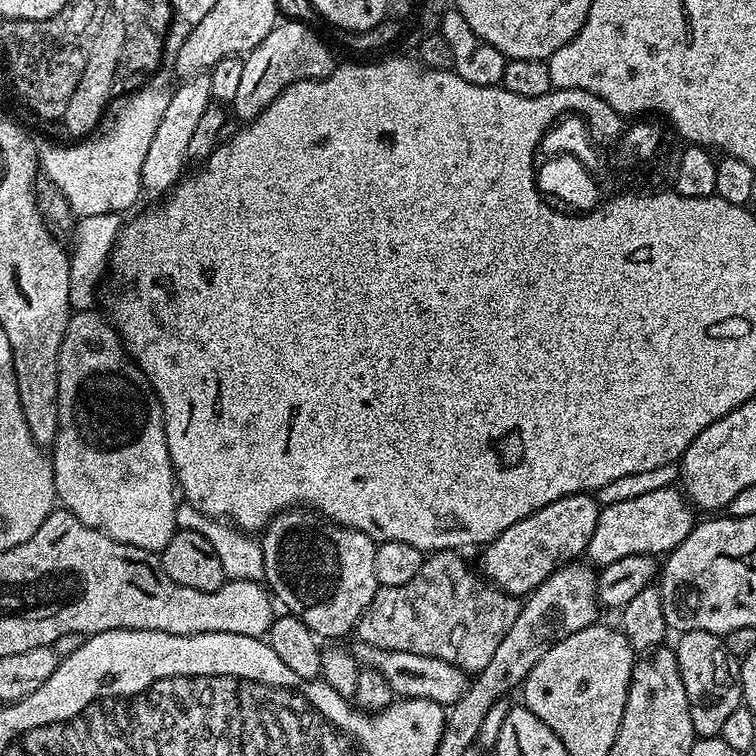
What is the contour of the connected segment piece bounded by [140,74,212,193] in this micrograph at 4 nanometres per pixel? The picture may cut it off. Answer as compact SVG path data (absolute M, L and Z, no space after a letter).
M193 74L179 81L176 93L168 97L166 114L162 114L162 122L158 122L158 130L154 130L154 139L150 142L150 150L146 150L146 162L142 162L141 189L145 193L156 192L159 188L168 190L181 179L185 173L184 160L189 159L187 146L198 122L212 100L210 78L207 74Z

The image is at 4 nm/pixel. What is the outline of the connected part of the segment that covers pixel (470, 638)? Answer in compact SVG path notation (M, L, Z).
M445 550L425 555L422 566L410 582L402 586L377 587L370 606L362 614L360 623L354 632L359 639L370 646L378 646L386 650L406 650L406 654L426 654L430 658L442 658L442 662L450 662L469 674L480 672L494 658L494 650L502 646L502 638L510 634L510 626L514 626L514 618L518 618L521 601L510 596L478 574L463 560L456 550Z

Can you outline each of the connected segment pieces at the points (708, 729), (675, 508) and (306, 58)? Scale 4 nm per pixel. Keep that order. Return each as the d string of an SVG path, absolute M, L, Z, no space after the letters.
M685 632L674 644L680 667L682 686L686 686L686 702L690 702L690 722L697 737L719 736L722 725L734 710L742 707L740 660L732 655L727 643L715 632Z
M676 486L653 490L651 494L641 494L627 502L603 505L594 526L594 534L588 543L587 559L593 565L603 566L618 562L618 558L626 558L630 554L656 556L673 552L692 532L692 512L693 505Z
M284 20L258 42L254 51L243 57L242 79L238 85L238 94L234 94L230 105L231 111L236 111L240 122L247 122L257 116L262 110L278 98L291 84L299 80L321 80L331 74L334 61L332 52L320 41L316 32L308 29L307 23L299 20Z

